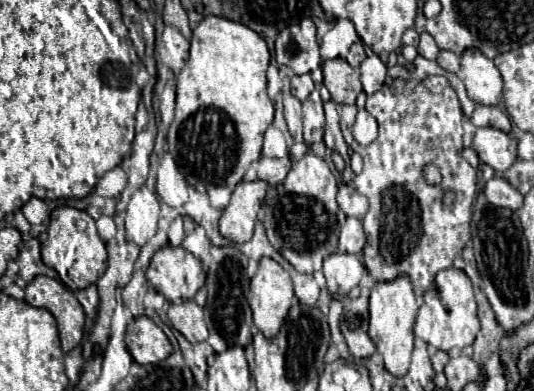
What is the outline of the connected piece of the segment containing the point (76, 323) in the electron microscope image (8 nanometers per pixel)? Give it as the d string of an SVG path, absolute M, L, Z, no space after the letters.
M39 275L25 287L25 301L33 307L43 307L51 311L59 327L61 349L65 353L79 345L83 337L85 313L71 289L67 289L57 279Z

